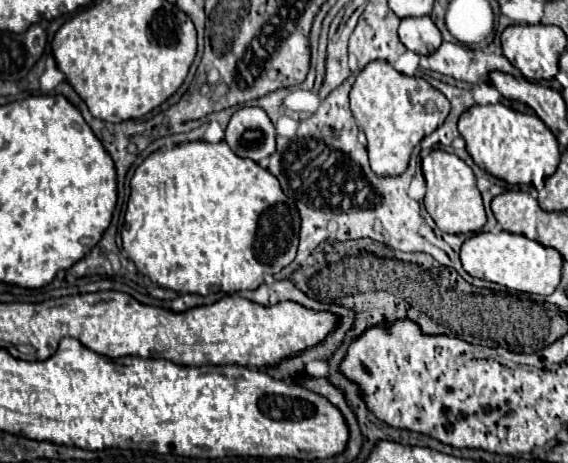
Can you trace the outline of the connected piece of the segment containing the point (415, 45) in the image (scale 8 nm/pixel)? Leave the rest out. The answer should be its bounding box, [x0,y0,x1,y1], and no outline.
[399,16,441,54]

